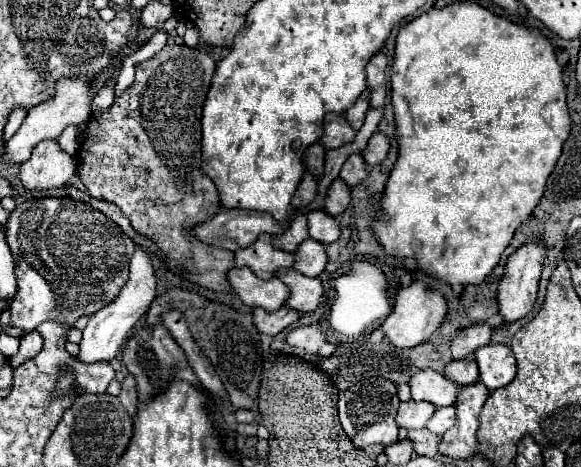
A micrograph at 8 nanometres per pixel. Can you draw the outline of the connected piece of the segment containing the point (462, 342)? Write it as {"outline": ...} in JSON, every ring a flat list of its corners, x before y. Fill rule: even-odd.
{"outline":[[475,323,467,329,461,329,451,343,453,359,471,357,475,353,475,349,479,349,491,341,491,333,493,333,493,329,487,323]]}

